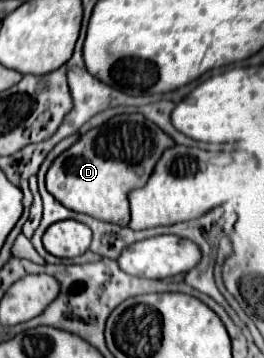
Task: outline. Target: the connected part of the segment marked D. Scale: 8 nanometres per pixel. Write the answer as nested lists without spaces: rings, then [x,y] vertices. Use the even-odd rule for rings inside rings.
[[[141,113],[113,117],[109,123],[83,133],[67,151],[63,151],[51,163],[47,171],[47,191],[67,209],[87,213],[109,223],[127,225],[127,193],[147,183],[163,151],[173,145],[173,139],[163,133],[155,123],[147,123]]]

